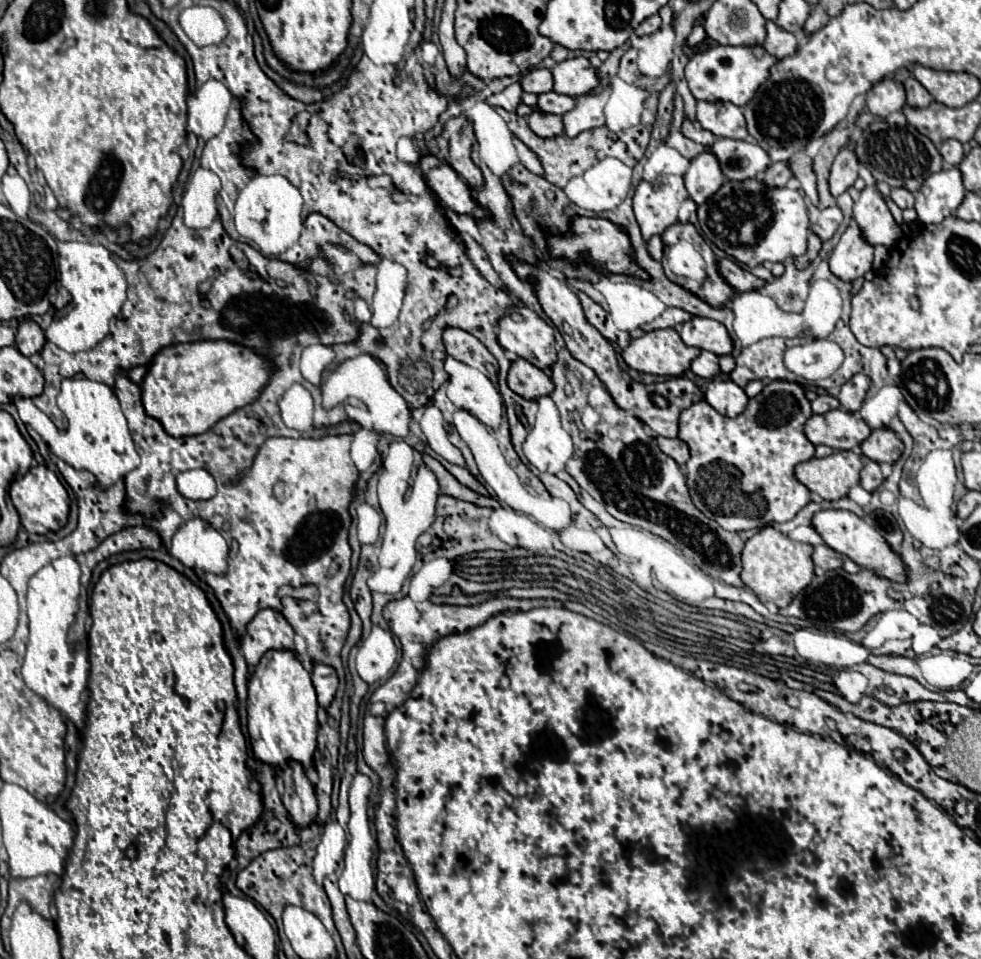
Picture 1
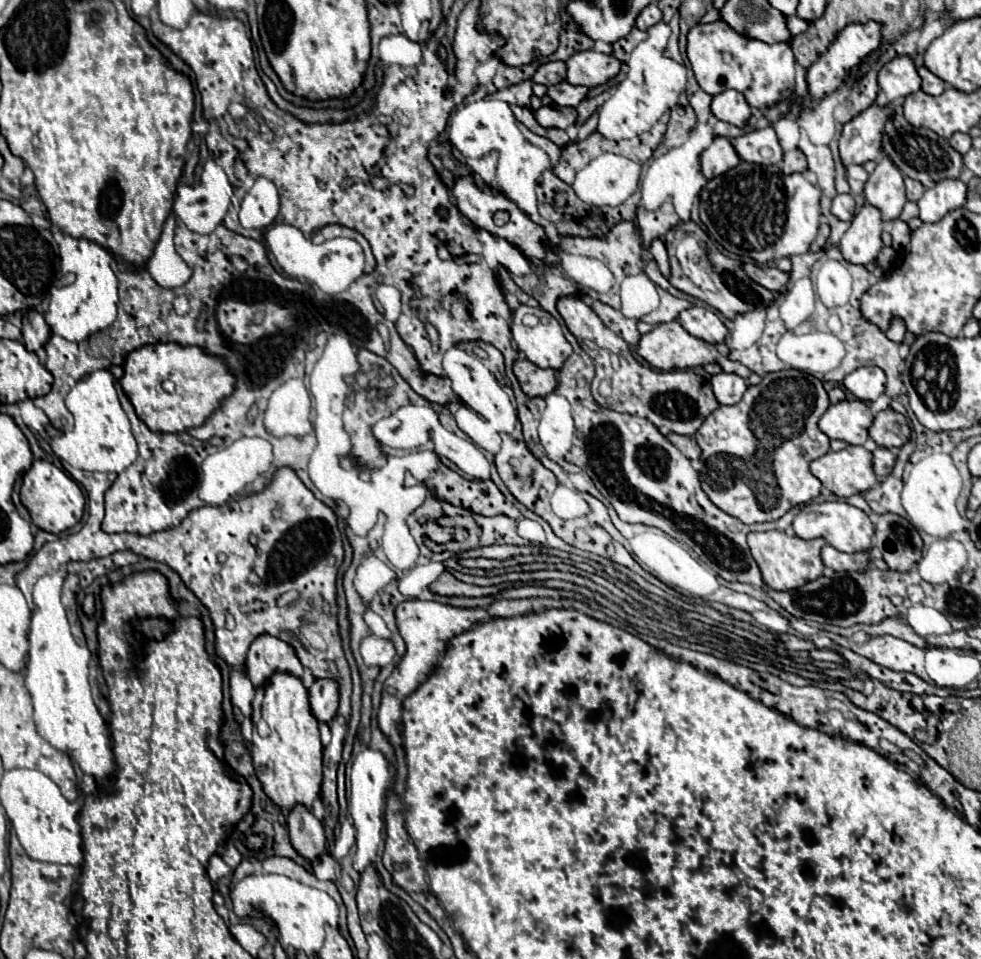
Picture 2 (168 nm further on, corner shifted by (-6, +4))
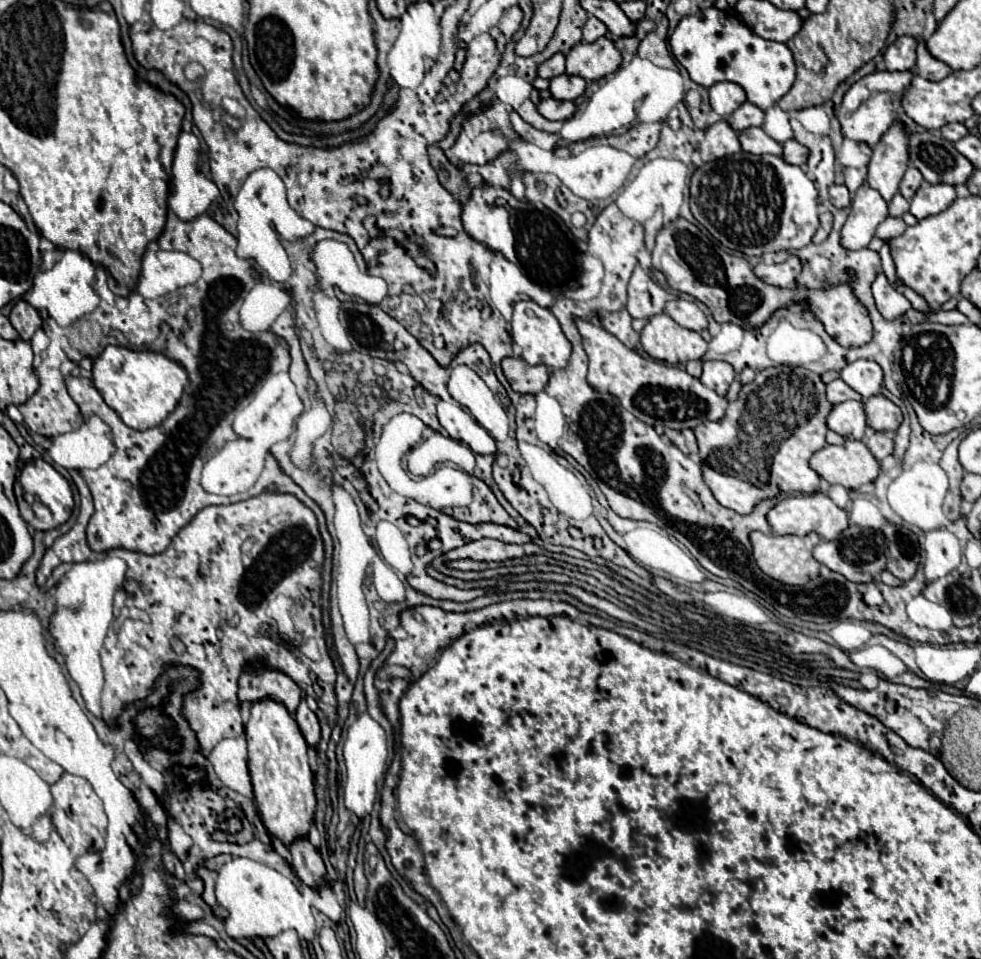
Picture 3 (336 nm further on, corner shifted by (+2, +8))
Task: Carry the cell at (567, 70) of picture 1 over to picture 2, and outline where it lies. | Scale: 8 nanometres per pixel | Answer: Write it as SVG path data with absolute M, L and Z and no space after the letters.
M584 50L572 54L566 60L566 66L568 66L566 80L588 88L606 84L620 72L620 60L616 56L600 54L596 50Z

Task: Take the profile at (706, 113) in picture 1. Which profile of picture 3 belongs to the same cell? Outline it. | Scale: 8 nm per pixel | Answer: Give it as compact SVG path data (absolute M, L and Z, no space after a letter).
M718 82L718 84L710 86L708 90L710 90L710 106L722 118L730 116L740 104L746 102L746 94L744 94L742 86L734 84L734 82Z

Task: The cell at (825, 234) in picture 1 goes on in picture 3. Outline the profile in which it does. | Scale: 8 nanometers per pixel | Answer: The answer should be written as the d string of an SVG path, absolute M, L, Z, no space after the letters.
M832 184L830 186L830 202L836 206L836 208L846 208L850 206L850 194L848 194L848 188L842 184L842 186L836 186Z

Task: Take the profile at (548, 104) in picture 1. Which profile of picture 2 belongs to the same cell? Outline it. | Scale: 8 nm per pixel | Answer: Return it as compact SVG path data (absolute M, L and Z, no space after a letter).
M566 80L548 88L548 96L558 106L572 106L572 108L576 108L586 98L586 92L588 92L586 86L574 86L574 84L566 82Z

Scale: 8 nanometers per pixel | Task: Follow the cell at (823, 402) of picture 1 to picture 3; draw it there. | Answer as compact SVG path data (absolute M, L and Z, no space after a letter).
M834 380L830 384L826 384L826 398L832 404L844 402L844 400L862 400L862 396L858 392L854 392L844 380Z

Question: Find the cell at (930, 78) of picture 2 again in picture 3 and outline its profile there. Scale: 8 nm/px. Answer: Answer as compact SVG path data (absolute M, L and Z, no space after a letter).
M924 42L918 44L918 52L916 54L918 54L918 60L916 60L916 72L918 72L918 76L928 78L932 82L938 82L938 80L942 80L942 78L946 78L950 74L950 68L946 64L942 64L940 60L936 60L936 58L932 58L928 54Z

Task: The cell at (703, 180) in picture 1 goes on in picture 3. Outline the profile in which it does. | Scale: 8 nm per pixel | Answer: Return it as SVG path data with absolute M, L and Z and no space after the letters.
M720 120L706 130L706 136L700 142L698 152L704 162L714 162L716 158L724 158L728 154L740 152L740 142L736 132L730 128L730 124Z

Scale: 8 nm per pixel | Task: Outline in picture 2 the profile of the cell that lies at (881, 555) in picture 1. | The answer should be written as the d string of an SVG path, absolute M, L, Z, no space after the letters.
M822 502L822 504L806 504L794 518L792 528L798 538L812 540L812 538L824 538L830 546L834 546L840 552L858 552L858 550L870 550L872 548L872 536L874 536L874 524L870 518L846 504L846 502Z

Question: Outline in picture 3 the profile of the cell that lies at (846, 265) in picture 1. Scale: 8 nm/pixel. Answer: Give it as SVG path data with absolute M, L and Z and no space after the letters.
M862 184L852 200L850 216L842 226L840 244L846 250L866 248L874 238L876 226L884 222L886 216L888 216L888 204L876 190Z

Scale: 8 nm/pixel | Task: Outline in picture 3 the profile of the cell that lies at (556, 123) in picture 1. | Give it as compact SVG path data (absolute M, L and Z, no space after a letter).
M548 98L538 104L538 112L548 120L568 120L574 116L576 106L574 102L560 102L560 100Z

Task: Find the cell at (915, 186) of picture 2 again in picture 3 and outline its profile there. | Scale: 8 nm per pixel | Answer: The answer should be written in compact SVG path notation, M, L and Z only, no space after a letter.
M908 166L908 170L906 170L906 174L904 174L904 178L902 178L902 182L900 182L900 194L906 198L906 200L910 200L912 196L914 196L914 192L918 190L918 186L922 184L922 174L914 168L914 166Z

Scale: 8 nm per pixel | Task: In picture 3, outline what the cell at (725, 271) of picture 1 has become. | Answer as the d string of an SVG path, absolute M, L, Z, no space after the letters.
M790 256L786 262L782 264L764 264L764 262L758 262L754 266L754 274L766 282L766 284L772 284L772 286L778 286L778 288L788 288L794 284L796 276L800 274L800 260L796 256Z

